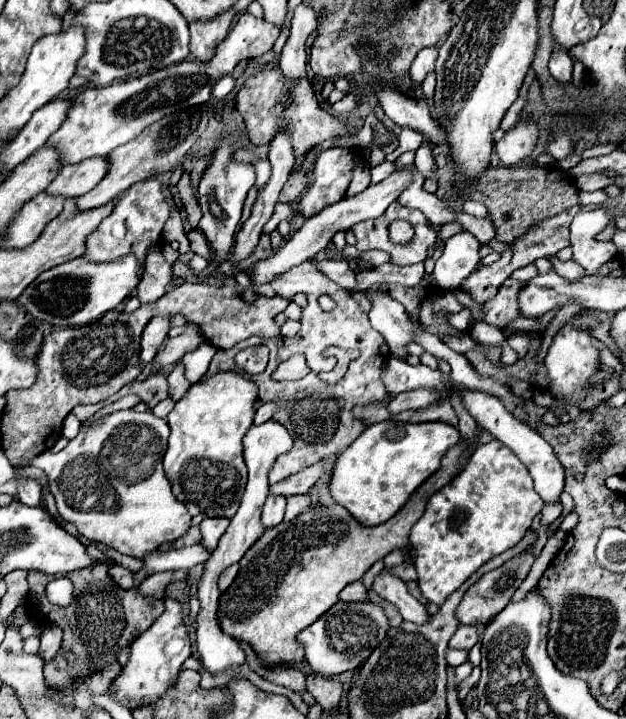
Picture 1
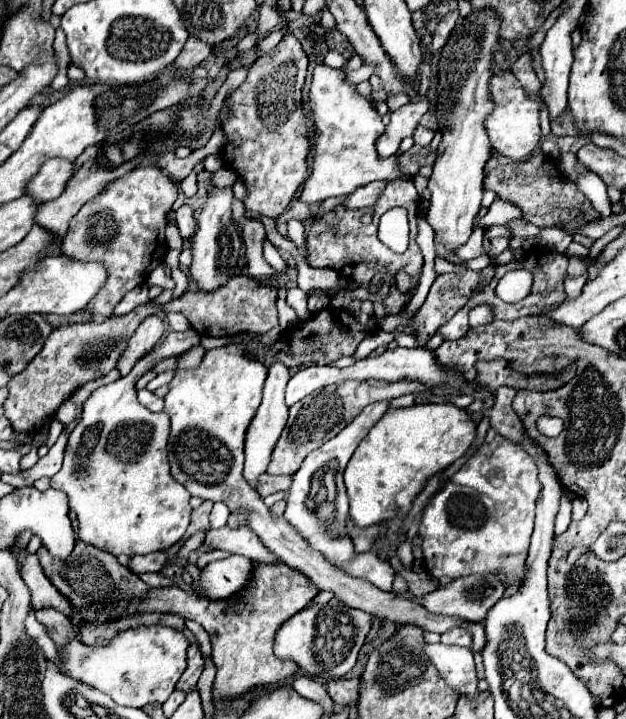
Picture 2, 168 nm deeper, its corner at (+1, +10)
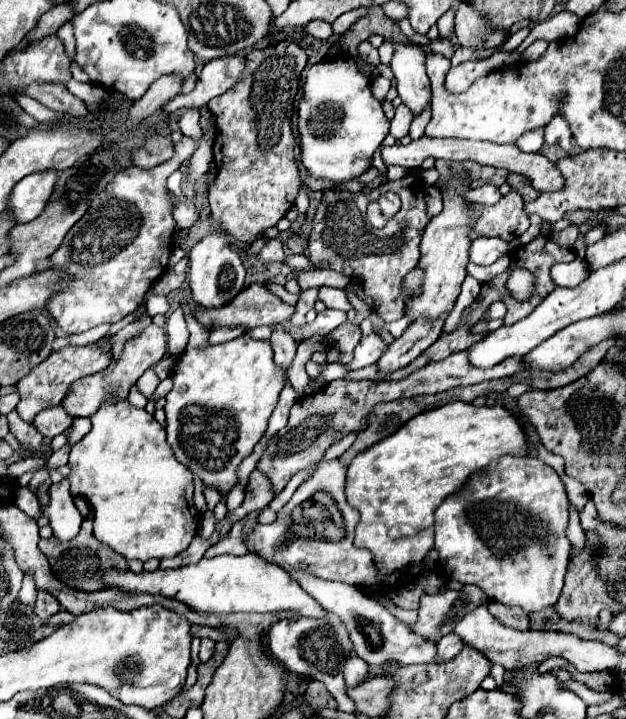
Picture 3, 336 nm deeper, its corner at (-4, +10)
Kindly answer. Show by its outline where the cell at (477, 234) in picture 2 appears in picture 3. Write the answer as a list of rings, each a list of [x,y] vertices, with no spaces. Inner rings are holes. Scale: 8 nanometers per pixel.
[[[479,237],[473,241],[469,251],[469,261],[475,265],[491,265],[499,257],[511,253],[511,245],[499,237]]]

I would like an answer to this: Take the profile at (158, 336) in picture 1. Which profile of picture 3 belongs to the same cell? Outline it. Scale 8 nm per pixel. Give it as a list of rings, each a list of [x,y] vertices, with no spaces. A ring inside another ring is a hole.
[[[149,325],[139,337],[133,337],[125,343],[125,349],[119,357],[117,363],[113,363],[113,367],[109,369],[103,369],[101,373],[93,373],[89,377],[81,377],[77,379],[77,383],[73,383],[69,387],[69,393],[67,397],[61,401],[63,409],[71,415],[71,417],[91,417],[99,407],[101,403],[105,401],[123,401],[127,399],[129,395],[129,389],[135,385],[135,381],[153,365],[157,365],[163,355],[167,351],[167,335],[165,335],[165,329],[163,327],[157,327],[157,325]]]

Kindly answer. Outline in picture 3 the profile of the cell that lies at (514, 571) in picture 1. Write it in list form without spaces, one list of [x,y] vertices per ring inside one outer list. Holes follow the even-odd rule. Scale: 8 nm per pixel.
[[[465,585],[461,591],[441,591],[437,595],[423,595],[419,605],[419,617],[413,625],[409,625],[417,635],[437,643],[441,637],[453,631],[453,625],[465,613],[477,609],[481,605],[481,597],[485,593],[475,585]]]

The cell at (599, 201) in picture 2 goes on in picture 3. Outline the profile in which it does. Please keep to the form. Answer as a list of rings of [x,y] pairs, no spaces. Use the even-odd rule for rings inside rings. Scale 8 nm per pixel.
[[[553,117],[553,121],[549,121],[549,125],[545,127],[545,143],[547,145],[559,145],[565,151],[571,149],[571,131],[567,121],[563,121],[563,117]]]

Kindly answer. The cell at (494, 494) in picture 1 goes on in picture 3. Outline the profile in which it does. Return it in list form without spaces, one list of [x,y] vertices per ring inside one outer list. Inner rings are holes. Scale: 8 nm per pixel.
[[[501,457],[499,463],[483,473],[477,473],[469,479],[469,483],[465,485],[465,489],[461,489],[461,493],[451,495],[445,503],[441,503],[435,511],[435,549],[439,551],[439,563],[441,567],[447,571],[445,575],[449,579],[457,579],[461,583],[471,583],[477,585],[485,591],[485,595],[491,601],[499,601],[503,605],[515,607],[519,605],[525,613],[535,613],[541,611],[545,607],[553,607],[561,595],[563,589],[563,579],[567,573],[567,565],[569,565],[569,555],[571,555],[571,543],[565,537],[565,529],[569,523],[569,501],[567,501],[567,493],[565,493],[565,485],[561,481],[561,477],[555,473],[553,467],[545,465],[541,459],[537,457]]]

